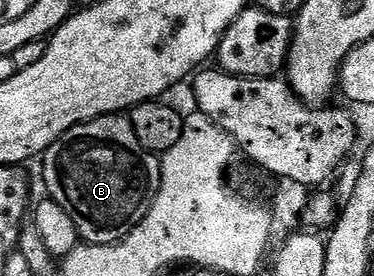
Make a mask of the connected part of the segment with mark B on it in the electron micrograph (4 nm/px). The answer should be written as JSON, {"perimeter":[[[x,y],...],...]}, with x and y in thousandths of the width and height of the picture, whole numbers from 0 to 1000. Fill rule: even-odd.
{"perimeter":[[[275,417],[270,431],[241,431],[171,482],[110,565],[112,649],[123,659],[120,703],[163,743],[203,801],[211,855],[233,884],[318,880],[358,837],[374,801],[401,764],[412,714],[422,703],[422,670],[433,641],[425,580],[404,551],[388,547],[364,511],[345,428],[313,417]]]}

